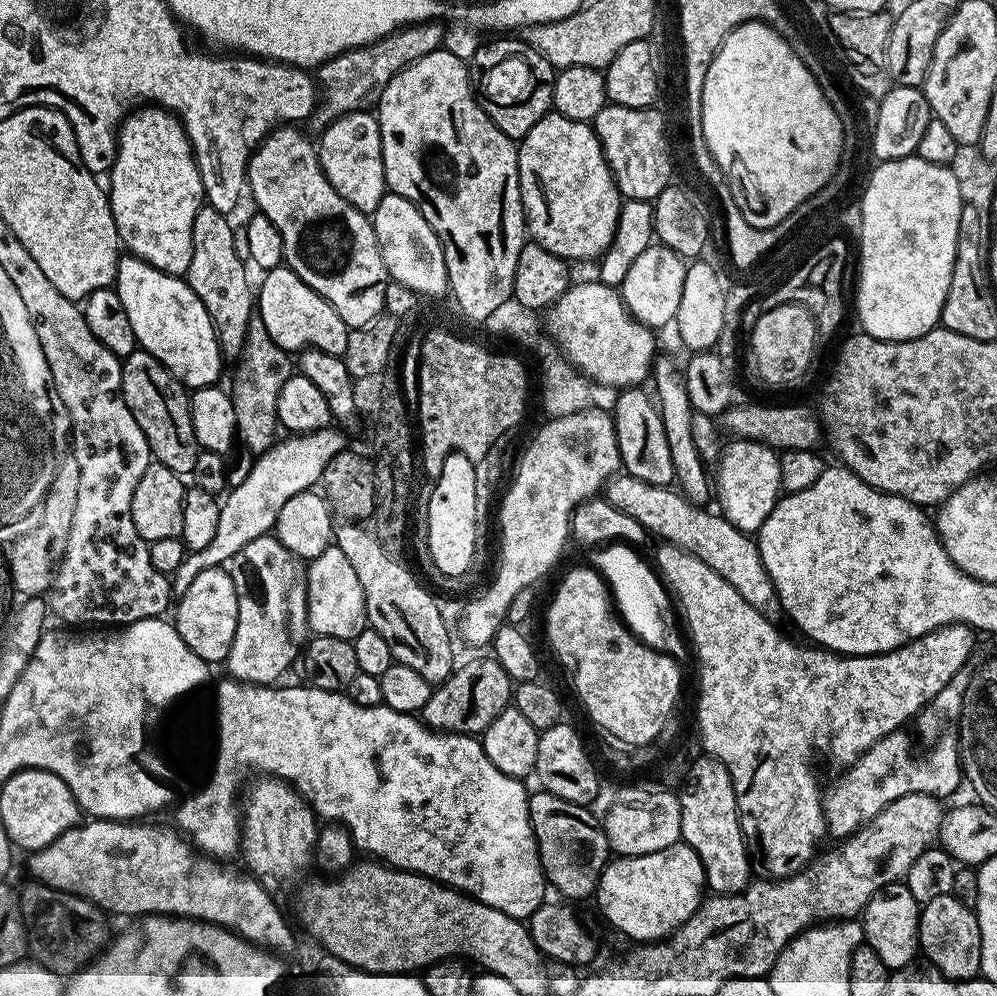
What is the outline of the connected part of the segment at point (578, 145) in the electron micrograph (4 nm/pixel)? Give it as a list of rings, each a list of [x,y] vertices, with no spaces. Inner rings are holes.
[[[549,111],[519,141],[519,192],[529,237],[567,260],[599,259],[614,239],[622,200],[595,127]]]

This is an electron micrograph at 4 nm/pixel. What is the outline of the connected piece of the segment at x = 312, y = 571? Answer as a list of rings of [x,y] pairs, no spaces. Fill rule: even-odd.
[[[329,546],[325,552],[318,554],[306,568],[308,574],[308,626],[315,635],[330,638],[354,639],[366,626],[364,614],[364,591],[362,582],[358,582],[358,574],[354,574],[354,566],[350,566],[350,558],[342,554],[342,550]]]

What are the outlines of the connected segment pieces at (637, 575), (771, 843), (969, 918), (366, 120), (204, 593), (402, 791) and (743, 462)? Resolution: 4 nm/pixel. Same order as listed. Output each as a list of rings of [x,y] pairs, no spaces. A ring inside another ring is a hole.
[[[624,546],[617,548],[620,549],[617,550],[616,561],[612,564],[610,588],[614,593],[614,604],[619,615],[645,644],[657,650],[663,650],[673,658],[680,658],[684,652],[684,644],[680,641],[679,634],[672,629],[672,620],[668,617],[669,593],[666,591],[661,577],[651,567],[648,569],[634,553],[627,552],[627,550],[632,550]]]
[[[661,543],[659,547],[660,549],[656,552],[657,565],[655,564],[655,567],[658,569],[663,583],[671,589],[674,596],[674,591],[676,591],[676,596],[680,599],[681,606],[684,607],[684,616],[688,619],[688,632],[692,635],[692,644],[696,647],[697,658],[700,659],[700,701],[696,704],[696,720],[700,723],[700,740],[704,743],[703,751],[716,760],[720,760],[722,766],[726,766],[726,770],[730,774],[742,834],[748,844],[748,858],[752,861],[755,875],[773,882],[784,880],[808,867],[810,861],[817,855],[816,847],[819,846],[820,839],[825,839],[826,836],[822,788],[821,785],[816,785],[816,776],[812,773],[812,751],[817,748],[818,751],[825,752],[834,763],[847,766],[854,763],[863,752],[870,750],[870,746],[874,746],[882,738],[886,738],[892,732],[901,731],[905,727],[904,723],[907,720],[909,723],[916,713],[946,686],[950,678],[964,664],[973,659],[971,657],[973,629],[966,624],[948,624],[944,628],[936,628],[922,638],[903,644],[901,648],[896,648],[892,652],[880,652],[876,656],[841,656],[819,646],[809,646],[807,643],[804,643],[805,645],[795,644],[790,637],[783,636],[772,625],[775,623],[769,617],[754,610],[754,606],[750,606],[750,602],[746,602],[746,598],[742,598],[742,594],[738,594],[738,590],[734,590],[734,586],[730,586],[730,582],[726,582],[726,578],[722,578],[722,574],[714,574],[714,570],[710,570],[710,566],[706,566],[706,562],[702,562],[694,554],[673,544]]]
[[[954,895],[934,898],[920,910],[920,947],[927,963],[951,980],[974,980],[980,976],[980,927],[975,911]]]
[[[368,110],[347,112],[323,129],[319,136],[320,165],[330,186],[334,186],[334,190],[360,212],[371,214],[378,210],[378,202],[382,202],[387,189],[379,119]]]
[[[223,567],[204,569],[190,584],[190,588],[178,596],[174,604],[176,617],[174,623],[182,642],[198,654],[209,665],[215,666],[216,663],[227,661],[230,654],[230,646],[234,642],[234,630],[238,630],[238,593],[236,593],[236,581],[233,573],[224,572]]]
[[[224,678],[224,681],[216,688],[216,761],[212,764],[212,773],[209,774],[208,781],[193,796],[188,796],[180,805],[179,803],[175,805],[175,808],[177,807],[175,827],[205,856],[232,858],[235,852],[237,855],[241,851],[242,820],[238,815],[238,793],[245,781],[249,779],[248,772],[256,772],[252,774],[267,774],[276,776],[279,780],[288,781],[308,801],[308,805],[321,821],[343,824],[345,830],[352,836],[352,843],[361,853],[369,852],[372,855],[369,857],[383,862],[389,868],[400,868],[403,872],[417,872],[419,876],[429,876],[431,880],[436,880],[439,884],[455,888],[457,892],[462,892],[473,900],[481,900],[486,906],[494,910],[502,910],[517,918],[531,916],[532,911],[545,903],[546,881],[530,822],[529,789],[524,789],[523,779],[502,774],[502,770],[498,770],[498,766],[494,766],[494,762],[486,758],[484,745],[476,736],[463,736],[457,732],[435,732],[424,723],[423,719],[417,718],[411,712],[399,712],[386,707],[384,703],[378,706],[358,706],[343,692],[331,692],[311,686],[280,687],[266,684],[243,684],[241,680]]]
[[[736,438],[731,442],[733,444],[723,449],[718,460],[720,469],[714,472],[714,496],[717,501],[720,499],[719,511],[734,527],[756,534],[782,495],[780,456],[777,449],[759,444],[756,440]]]

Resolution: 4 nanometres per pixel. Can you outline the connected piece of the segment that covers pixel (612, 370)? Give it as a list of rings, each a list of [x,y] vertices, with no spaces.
[[[601,280],[575,283],[545,316],[545,327],[547,324],[555,336],[565,359],[590,380],[623,390],[637,387],[645,383],[647,374],[649,377],[658,350],[655,333],[632,316],[617,287]]]

